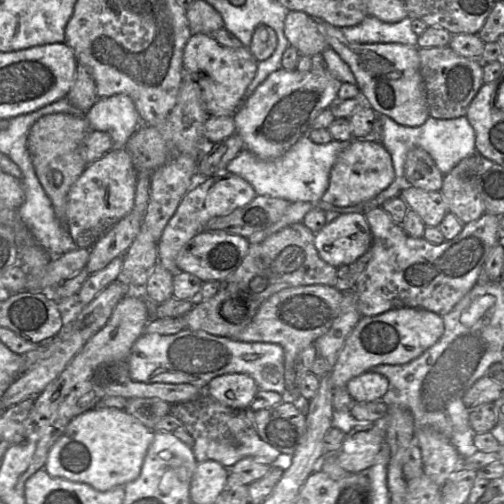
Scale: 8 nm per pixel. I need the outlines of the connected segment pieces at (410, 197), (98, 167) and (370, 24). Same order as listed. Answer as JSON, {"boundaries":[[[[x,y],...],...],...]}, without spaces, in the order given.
{"boundaries":[[[[409,186],[401,191],[400,197],[427,227],[438,227],[449,212],[440,191],[426,191]]],[[[125,148],[112,149],[86,166],[67,197],[66,228],[77,247],[90,249],[101,235],[133,210],[136,182],[137,171]]],[[[368,16],[361,23],[341,28],[346,39],[351,43],[397,43],[417,46],[419,36],[412,29],[409,17],[395,23],[387,23],[376,17]]]]}

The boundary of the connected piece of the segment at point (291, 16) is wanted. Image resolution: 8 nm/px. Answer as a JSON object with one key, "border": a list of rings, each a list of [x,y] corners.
{"border":[[[289,11],[285,19],[285,36],[300,55],[322,54],[328,43],[319,31],[319,20],[302,11]]]}

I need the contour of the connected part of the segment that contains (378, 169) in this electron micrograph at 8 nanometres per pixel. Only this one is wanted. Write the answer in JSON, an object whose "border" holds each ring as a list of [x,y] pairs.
{"border":[[[352,139],[339,154],[333,165],[329,186],[321,202],[337,207],[351,207],[368,204],[395,180],[392,158],[382,143],[367,139]]]}

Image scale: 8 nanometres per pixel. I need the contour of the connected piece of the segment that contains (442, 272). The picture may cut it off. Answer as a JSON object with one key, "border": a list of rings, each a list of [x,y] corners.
{"border":[[[380,206],[369,207],[365,216],[372,234],[371,259],[355,287],[362,317],[404,307],[423,308],[443,317],[476,285],[490,252],[500,242],[500,217],[489,213],[464,224],[457,237],[442,244],[409,236]]]}

